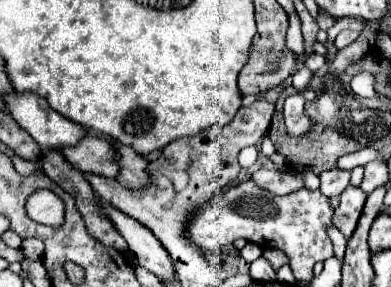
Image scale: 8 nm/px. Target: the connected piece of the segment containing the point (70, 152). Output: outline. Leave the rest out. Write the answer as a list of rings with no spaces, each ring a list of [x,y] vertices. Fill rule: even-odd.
[[[87,133],[73,147],[61,147],[61,153],[73,167],[77,167],[85,175],[115,177],[119,173],[113,145],[93,133]]]

